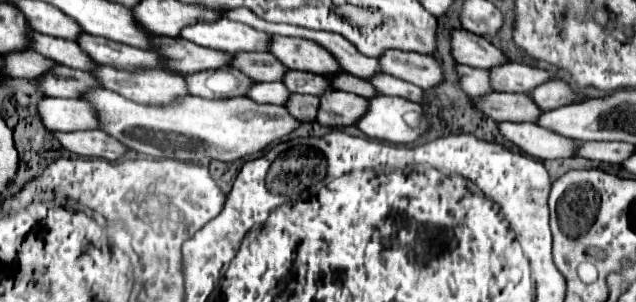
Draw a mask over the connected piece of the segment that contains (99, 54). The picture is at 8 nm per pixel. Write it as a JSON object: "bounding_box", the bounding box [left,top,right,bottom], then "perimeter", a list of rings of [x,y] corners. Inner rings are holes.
{"bounding_box":[77,33,161,69],"perimeter":[[[87,33],[77,35],[77,45],[95,61],[95,63],[107,63],[113,67],[151,67],[151,69],[161,69],[159,67],[159,57],[153,51],[137,49],[125,43],[115,43],[103,37],[93,37]]]}

